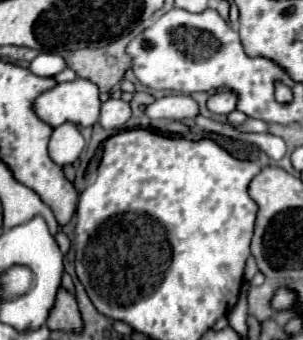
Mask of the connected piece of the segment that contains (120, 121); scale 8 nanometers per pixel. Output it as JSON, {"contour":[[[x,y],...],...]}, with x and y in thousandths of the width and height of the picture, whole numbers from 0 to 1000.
{"contour":[[[360,291],[353,303],[333,309],[327,362],[347,379],[399,379],[426,344],[432,344],[426,303],[413,303],[406,291]]]}

